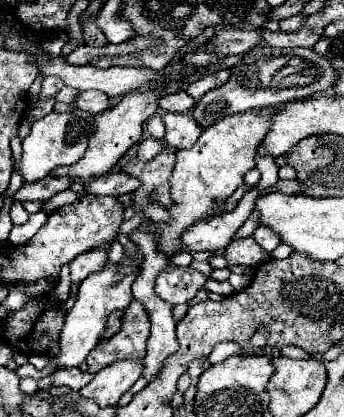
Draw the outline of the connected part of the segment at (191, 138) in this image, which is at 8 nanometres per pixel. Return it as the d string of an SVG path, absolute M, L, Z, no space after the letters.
M164 114L164 124L166 124L166 134L164 134L164 144L176 148L176 150L186 150L194 146L198 140L202 128L192 120L188 114Z

